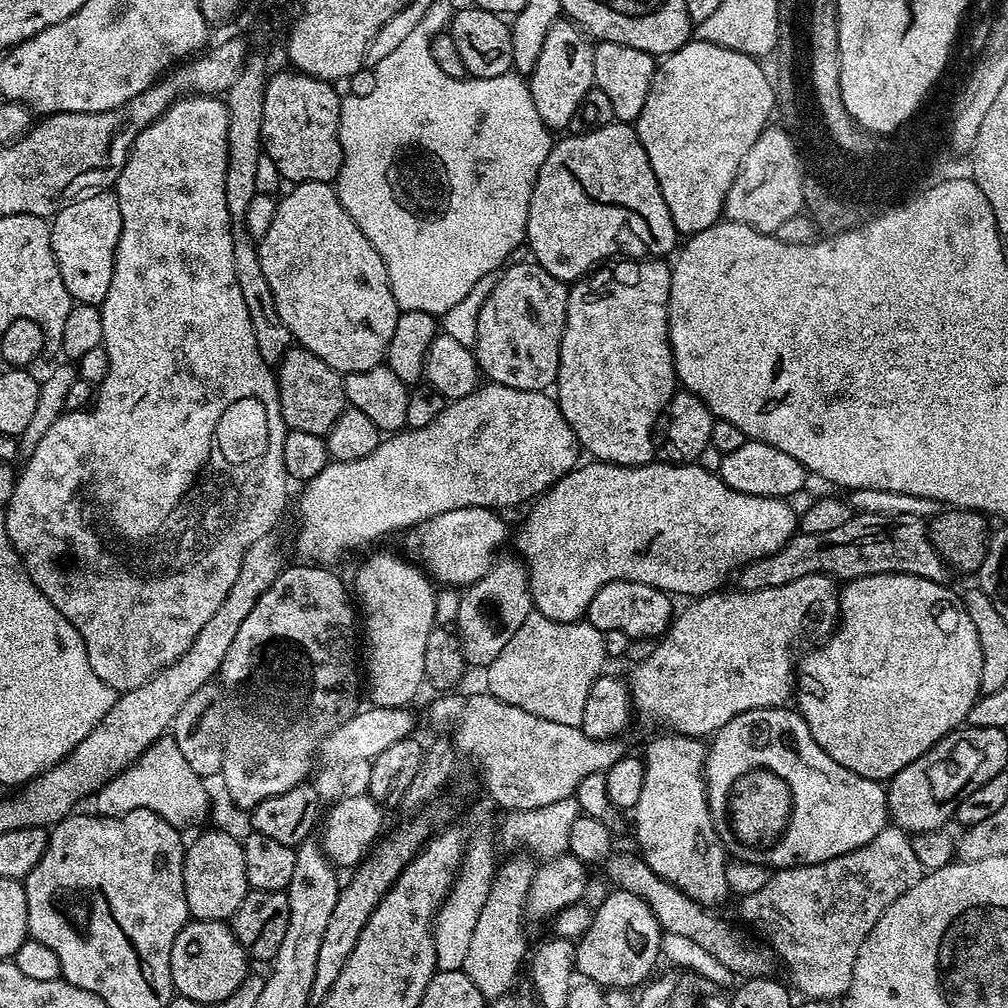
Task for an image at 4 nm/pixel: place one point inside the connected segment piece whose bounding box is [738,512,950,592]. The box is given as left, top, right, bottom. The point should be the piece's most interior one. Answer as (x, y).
(871, 543)

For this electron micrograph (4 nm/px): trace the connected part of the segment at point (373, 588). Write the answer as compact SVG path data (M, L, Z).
M374 553L357 570L356 588L354 584L354 596L362 613L362 644L368 647L366 696L378 708L402 708L413 703L420 684L425 683L426 641L437 627L437 585L423 568L400 556Z

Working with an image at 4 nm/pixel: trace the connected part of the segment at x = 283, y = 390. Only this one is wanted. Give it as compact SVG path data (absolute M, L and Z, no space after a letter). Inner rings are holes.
M299 346L289 348L275 369L276 385L280 395L280 409L284 427L288 430L306 430L306 434L324 436L344 413L344 376L335 372L322 358Z

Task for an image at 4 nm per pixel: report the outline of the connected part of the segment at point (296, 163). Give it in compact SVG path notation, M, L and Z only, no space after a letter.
M287 70L267 77L262 102L262 141L263 151L278 166L281 177L293 185L302 182L322 182L332 184L344 164L344 151L340 145L340 102L341 93L336 93L331 83L302 72Z

